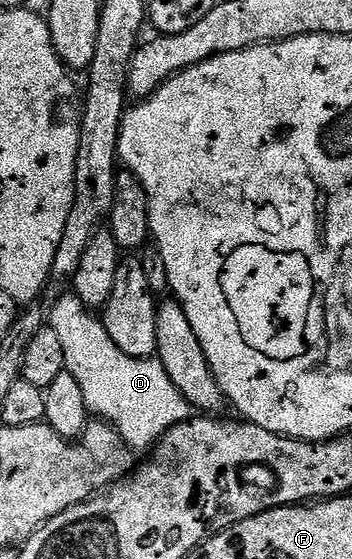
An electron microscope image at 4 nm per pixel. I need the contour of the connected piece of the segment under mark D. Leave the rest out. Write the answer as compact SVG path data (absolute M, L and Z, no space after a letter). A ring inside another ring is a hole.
M74 293L63 295L49 311L49 325L57 338L61 340L61 349L65 353L65 369L73 373L77 385L81 385L81 394L85 396L85 405L92 416L98 417L102 422L111 424L131 448L132 452L146 452L154 448L167 431L177 424L192 418L193 408L190 401L173 385L169 373L165 373L165 365L159 363L158 358L134 359L129 353L121 353L117 345L113 345L113 337L105 329L102 318L86 307Z

